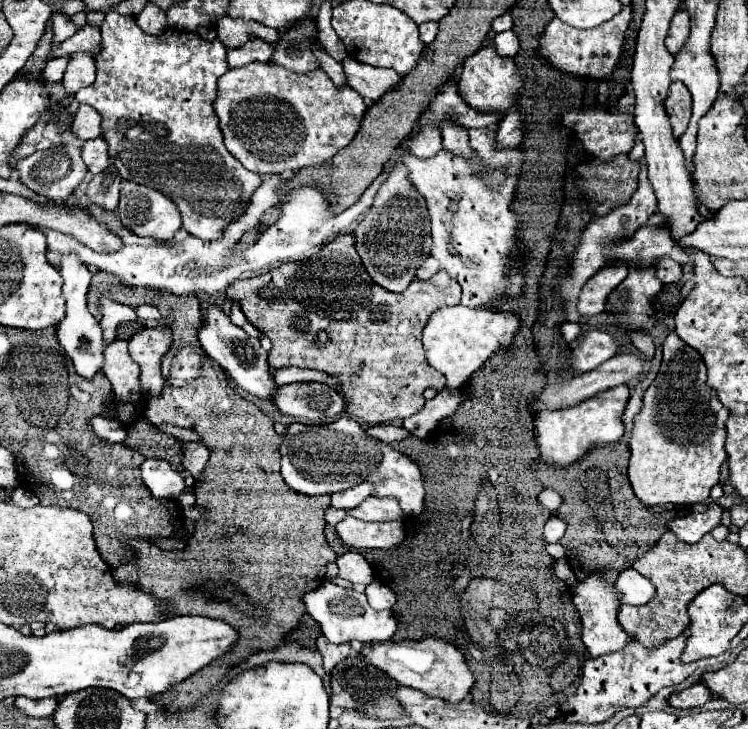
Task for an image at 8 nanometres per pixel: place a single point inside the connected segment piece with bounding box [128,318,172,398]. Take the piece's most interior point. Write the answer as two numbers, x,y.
147,347

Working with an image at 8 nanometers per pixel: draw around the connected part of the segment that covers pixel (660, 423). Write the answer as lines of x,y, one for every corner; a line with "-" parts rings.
676,332
668,334
668,338
664,340
664,358
660,372
644,392
644,408
636,418
636,426
630,438
632,456
628,464
628,476
638,500
646,506
666,502
688,506
704,502
710,496
710,488
718,484
720,466
726,460
726,418
728,410
718,400
716,392
706,384
706,364
702,356
694,348
684,344

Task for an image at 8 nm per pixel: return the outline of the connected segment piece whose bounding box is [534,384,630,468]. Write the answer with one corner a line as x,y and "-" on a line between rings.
626,384
616,386
614,390
606,390
602,394
596,394
584,402
580,402
574,408
554,410
554,412
540,412
534,420
536,426
536,448
542,462
552,462
554,466
570,466
572,462
578,462
582,456
586,456
596,444
608,444
618,442
624,434
622,426
622,410
628,402
630,390

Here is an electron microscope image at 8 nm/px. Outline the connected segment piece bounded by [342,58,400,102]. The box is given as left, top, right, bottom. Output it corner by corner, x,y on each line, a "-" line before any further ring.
346,58
342,64
348,78
348,86
358,90
358,94
370,102
376,102
382,94
386,94
394,88
394,84
400,82
400,76
396,72
374,68
352,58

